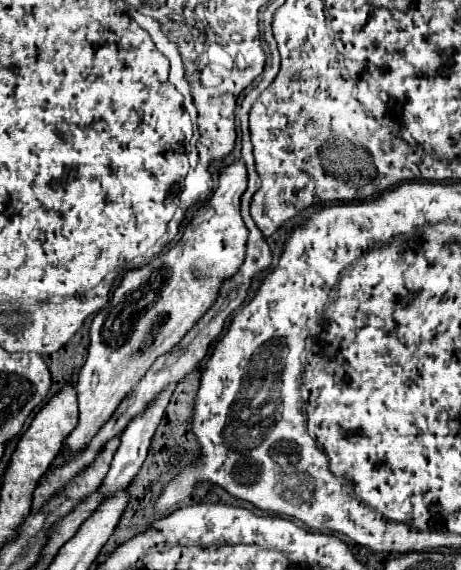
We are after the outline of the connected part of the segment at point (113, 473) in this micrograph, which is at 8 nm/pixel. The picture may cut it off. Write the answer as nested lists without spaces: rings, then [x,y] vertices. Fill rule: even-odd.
[[[172,383],[172,385],[166,387],[162,393],[158,393],[158,395],[148,403],[148,407],[146,407],[144,411],[140,411],[138,415],[134,415],[134,419],[132,419],[132,421],[128,423],[128,427],[124,429],[124,433],[122,433],[122,443],[120,443],[116,455],[114,455],[112,467],[110,467],[110,471],[108,471],[106,479],[104,479],[104,483],[102,483],[102,487],[100,487],[100,491],[102,491],[106,497],[112,495],[114,491],[126,487],[126,485],[136,477],[136,473],[140,471],[140,467],[142,467],[142,463],[144,463],[144,459],[146,459],[146,453],[148,453],[148,449],[150,449],[152,435],[154,435],[156,427],[160,425],[160,419],[162,419],[162,415],[164,415],[164,409],[166,409],[168,403],[170,403],[170,397],[172,397],[172,393],[174,393],[174,387],[176,387],[176,385]]]

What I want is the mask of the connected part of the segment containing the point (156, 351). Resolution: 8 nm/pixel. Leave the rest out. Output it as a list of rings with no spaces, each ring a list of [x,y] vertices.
[[[234,161],[232,165],[226,165],[220,169],[218,175],[218,189],[212,193],[208,203],[204,203],[186,225],[186,231],[182,239],[164,255],[154,257],[150,263],[130,269],[120,285],[114,289],[112,299],[108,307],[100,309],[90,325],[90,349],[88,359],[84,367],[80,369],[78,377],[78,405],[80,405],[80,421],[78,427],[70,433],[70,437],[64,441],[64,445],[74,453],[82,449],[90,437],[112,417],[118,403],[126,397],[128,391],[142,379],[142,373],[148,371],[148,367],[164,353],[168,353],[182,337],[184,333],[214,305],[214,299],[218,297],[218,287],[222,281],[238,271],[238,267],[244,261],[246,251],[246,225],[240,217],[240,197],[246,191],[248,185],[248,173],[244,161]]]

